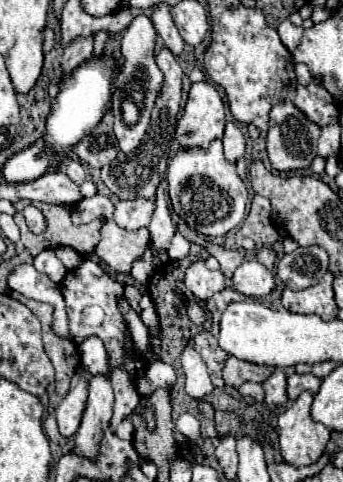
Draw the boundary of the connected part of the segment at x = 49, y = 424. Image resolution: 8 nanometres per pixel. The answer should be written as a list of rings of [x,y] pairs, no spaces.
[[[50,414],[46,420],[44,420],[44,432],[48,434],[48,438],[52,440],[52,442],[58,442],[58,444],[64,444],[66,440],[60,436],[60,432],[58,432],[58,426],[56,426],[56,418]]]

